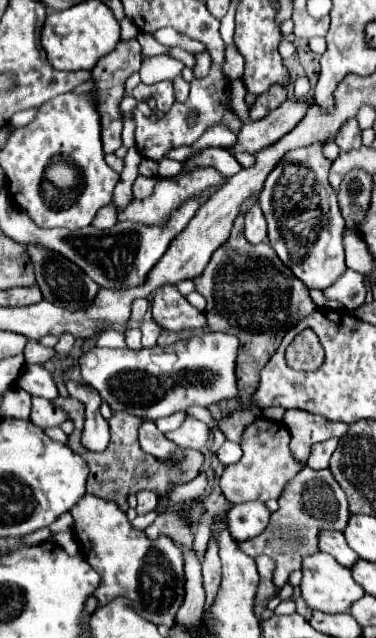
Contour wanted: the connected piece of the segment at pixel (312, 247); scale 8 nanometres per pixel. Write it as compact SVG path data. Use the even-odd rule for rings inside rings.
M314 144L288 152L266 178L260 194L260 208L268 222L268 240L278 258L308 288L328 288L344 270L342 230L344 218L336 192L328 184L330 160L322 156L322 146Z

